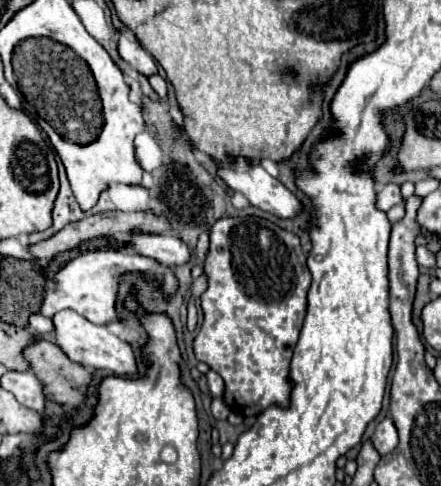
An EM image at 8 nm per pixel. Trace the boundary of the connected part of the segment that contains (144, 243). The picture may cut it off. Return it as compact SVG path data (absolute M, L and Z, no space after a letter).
M134 233L128 247L138 251L140 255L146 255L170 267L178 267L178 265L192 261L190 247L178 235L172 235L172 233L168 235Z

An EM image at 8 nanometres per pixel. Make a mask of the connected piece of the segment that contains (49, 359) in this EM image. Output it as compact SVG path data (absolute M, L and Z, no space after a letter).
M38 339L38 343L30 345L24 349L24 357L28 359L32 371L36 373L36 377L46 385L46 397L54 403L68 403L70 407L78 409L84 407L86 403L86 387L92 381L92 373L88 369L84 369L80 363L68 359L68 355L64 355L64 351L60 351L58 345L54 345L48 339Z

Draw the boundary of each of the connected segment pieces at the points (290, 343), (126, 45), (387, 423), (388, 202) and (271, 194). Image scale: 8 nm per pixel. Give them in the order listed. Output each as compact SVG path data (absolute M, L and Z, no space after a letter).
M220 219L214 223L212 231L210 231L210 251L208 251L208 257L204 261L204 273L208 277L208 289L200 295L200 305L202 305L202 311L204 311L204 323L202 323L202 329L200 333L194 337L194 355L198 361L204 361L210 365L210 369L214 369L216 373L222 375L224 383L226 383L226 391L224 391L224 401L226 405L230 407L230 411L238 413L238 415L246 415L246 417L252 417L252 415L260 415L266 407L270 405L276 405L276 407L290 407L290 393L292 393L292 379L290 379L290 359L292 359L292 349L296 347L296 341L298 341L298 335L302 331L302 323L304 323L304 315L306 315L306 295L308 295L308 289L310 289L310 283L312 283L312 277L310 277L310 271L306 267L306 255L302 253L302 247L300 247L300 239L266 221L266 219Z
M120 33L120 43L118 43L118 53L120 57L136 69L144 77L152 77L158 73L158 65L152 59L152 55L130 35L130 33Z
M386 417L376 427L376 431L372 435L372 443L374 443L374 447L378 449L380 455L386 455L386 453L396 449L396 445L398 445L398 431L396 431L396 425L392 423L390 417Z
M388 183L380 193L378 193L378 201L376 201L376 207L380 211L388 211L390 207L398 205L402 201L400 197L400 187L394 185L394 183Z
M238 159L236 171L220 167L218 175L228 183L230 189L244 193L254 207L260 207L276 217L294 219L304 211L304 205L298 201L298 197L286 189L282 181L268 175L258 163Z

